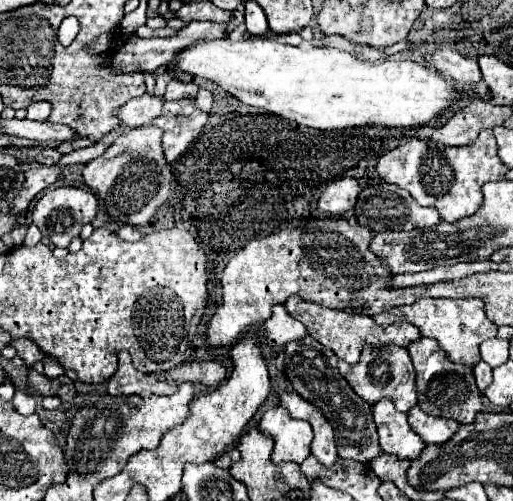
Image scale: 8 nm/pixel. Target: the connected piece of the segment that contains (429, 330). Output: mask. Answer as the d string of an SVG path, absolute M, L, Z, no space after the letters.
M425 298L417 300L411 306L399 306L391 308L387 312L381 312L373 316L377 324L391 324L397 320L405 320L421 330L423 336L435 338L439 346L445 350L447 358L451 362L459 362L465 366L475 366L479 358L479 344L483 340L497 336L497 326L485 316L485 308L481 298L469 298L469 300L445 300L445 298Z

